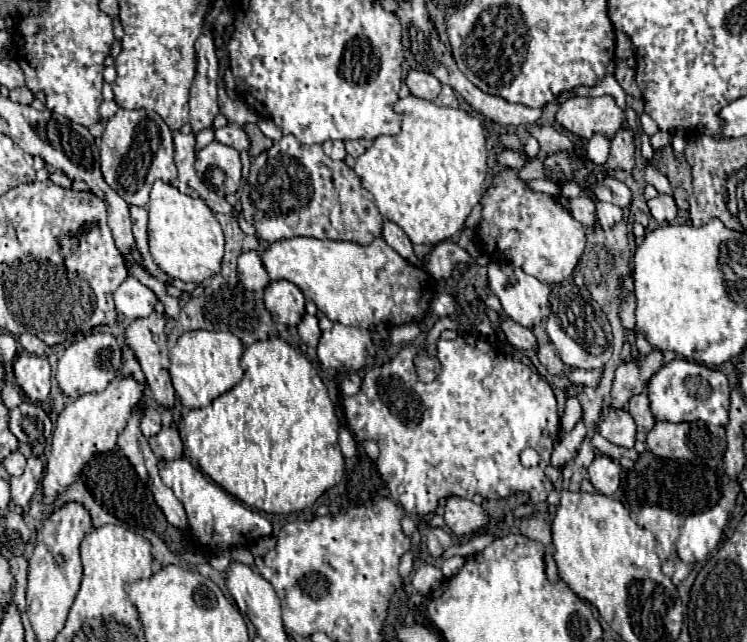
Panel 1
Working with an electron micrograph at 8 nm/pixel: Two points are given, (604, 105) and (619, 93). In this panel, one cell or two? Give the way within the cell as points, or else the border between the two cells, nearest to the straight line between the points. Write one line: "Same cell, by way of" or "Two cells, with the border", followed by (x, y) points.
Two cells, with the border (560, 105), (563, 102), (566, 102), (569, 98), (572, 98), (573, 96), (599, 97), (609, 95), (615, 99), (615, 102), (622, 109), (624, 109)

